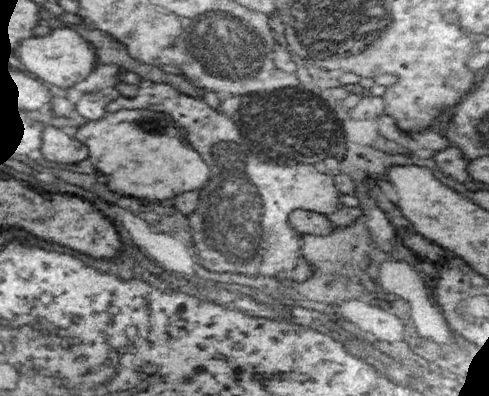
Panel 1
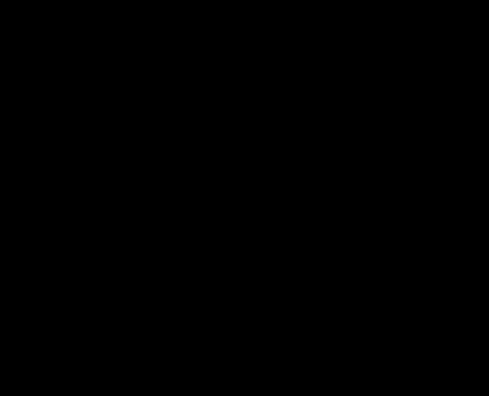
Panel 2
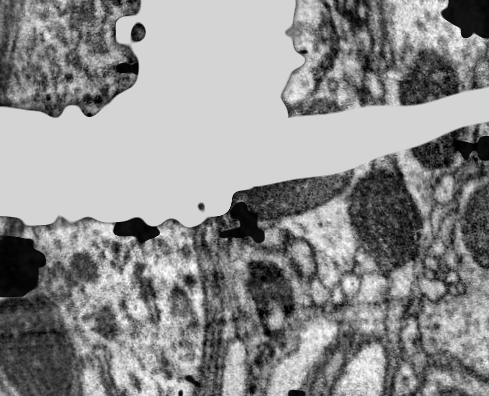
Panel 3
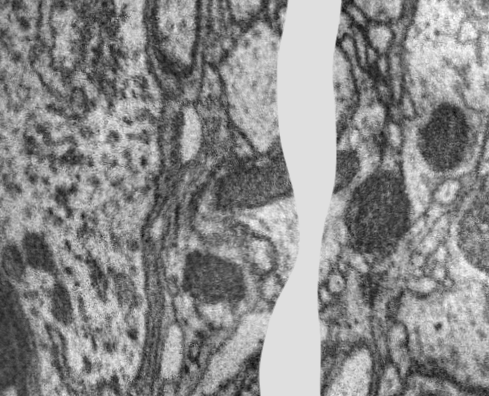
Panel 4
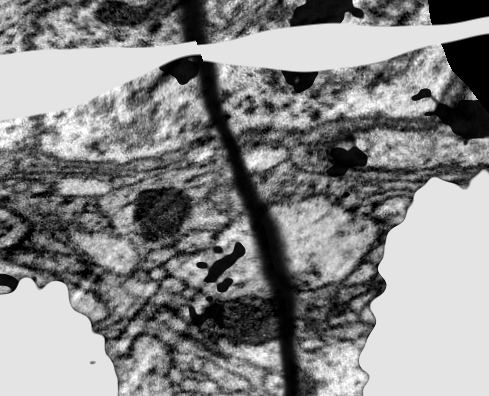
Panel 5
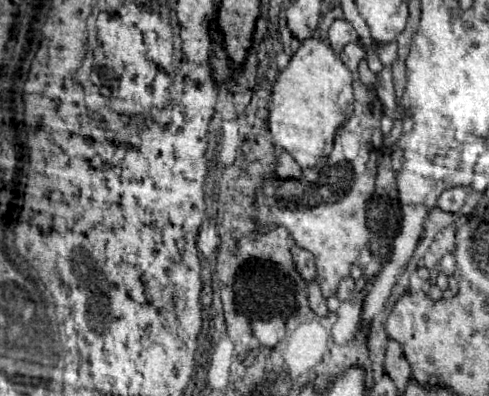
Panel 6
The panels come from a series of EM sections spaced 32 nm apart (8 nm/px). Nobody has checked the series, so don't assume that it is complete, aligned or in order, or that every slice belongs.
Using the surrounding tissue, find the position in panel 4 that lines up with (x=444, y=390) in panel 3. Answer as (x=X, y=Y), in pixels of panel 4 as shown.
(x=427, y=395)

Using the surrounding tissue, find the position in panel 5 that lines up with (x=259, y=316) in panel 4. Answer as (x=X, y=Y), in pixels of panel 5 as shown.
(x=129, y=253)

